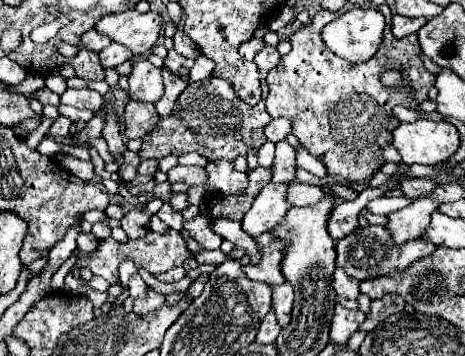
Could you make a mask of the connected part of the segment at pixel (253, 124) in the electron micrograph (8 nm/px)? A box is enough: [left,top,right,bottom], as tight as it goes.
[139,45,281,161]

